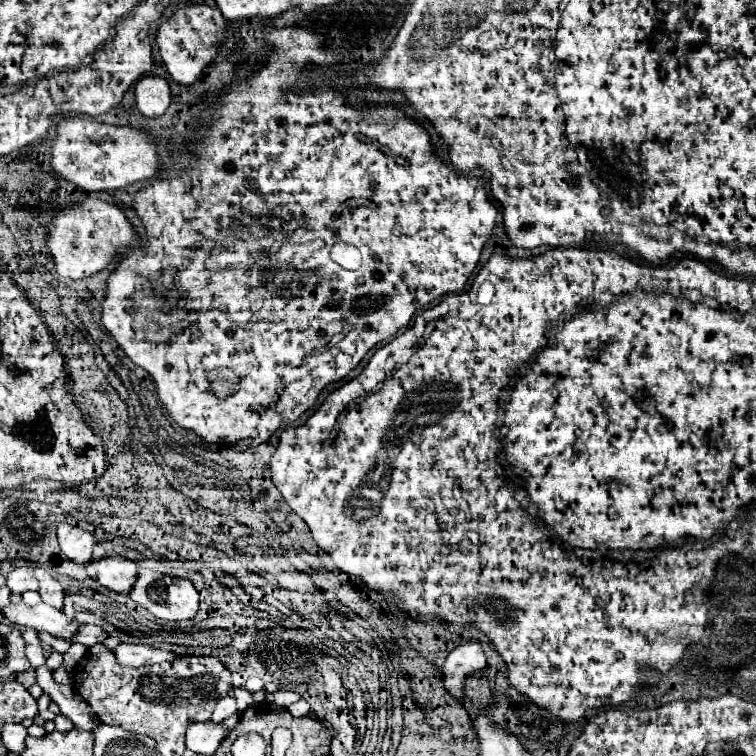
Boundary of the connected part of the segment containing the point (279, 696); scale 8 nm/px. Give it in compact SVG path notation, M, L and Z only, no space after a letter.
M279 690L275 693L267 693L266 702L269 704L277 704L283 708L287 708L293 702L297 702L301 696L294 691Z

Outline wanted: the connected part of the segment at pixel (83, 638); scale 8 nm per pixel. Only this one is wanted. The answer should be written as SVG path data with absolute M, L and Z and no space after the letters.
M81 626L81 630L77 632L77 638L73 638L73 642L79 642L83 646L93 646L97 642L103 642L107 638L107 632L99 626Z

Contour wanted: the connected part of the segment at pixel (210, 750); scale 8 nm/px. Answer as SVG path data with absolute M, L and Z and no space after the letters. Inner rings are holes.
M239 714L225 718L223 722L201 722L193 724L187 730L187 748L197 754L215 754L217 746L225 740L227 732L231 732L239 722Z

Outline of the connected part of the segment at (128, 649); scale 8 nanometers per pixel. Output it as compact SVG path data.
M119 644L115 648L117 660L121 660L125 666L147 666L147 664L161 664L161 662L171 662L179 658L179 654L165 650L165 648L155 648L149 644Z

